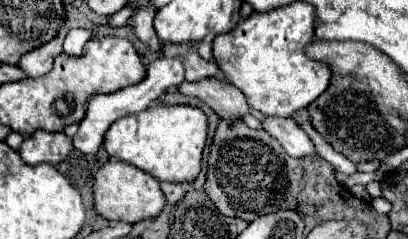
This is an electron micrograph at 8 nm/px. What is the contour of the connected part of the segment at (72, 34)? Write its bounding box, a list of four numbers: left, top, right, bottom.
[63,29,91,55]

